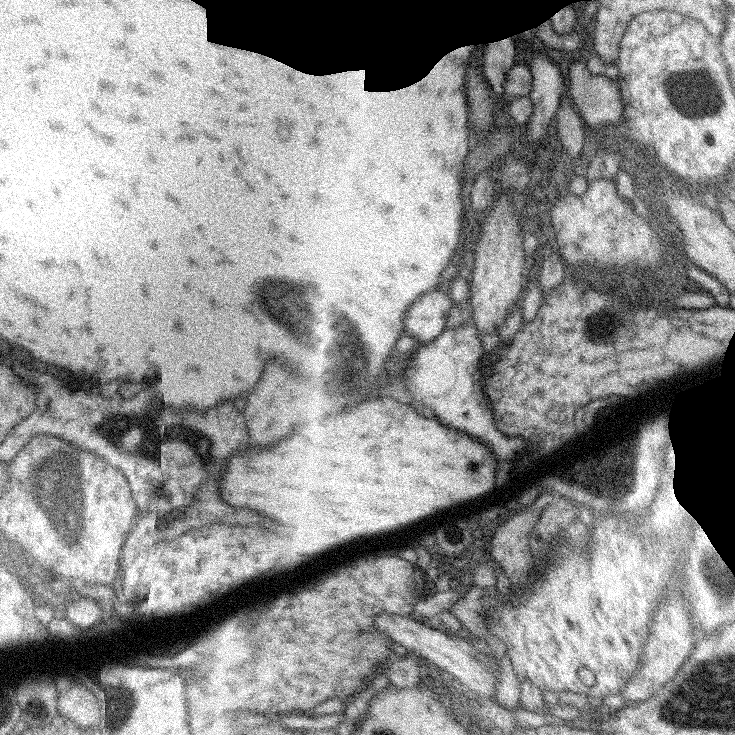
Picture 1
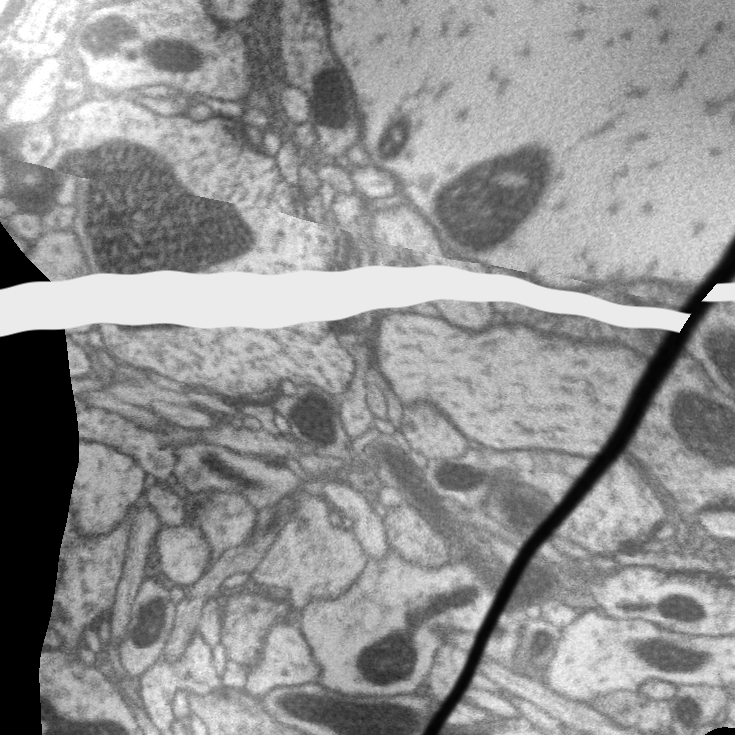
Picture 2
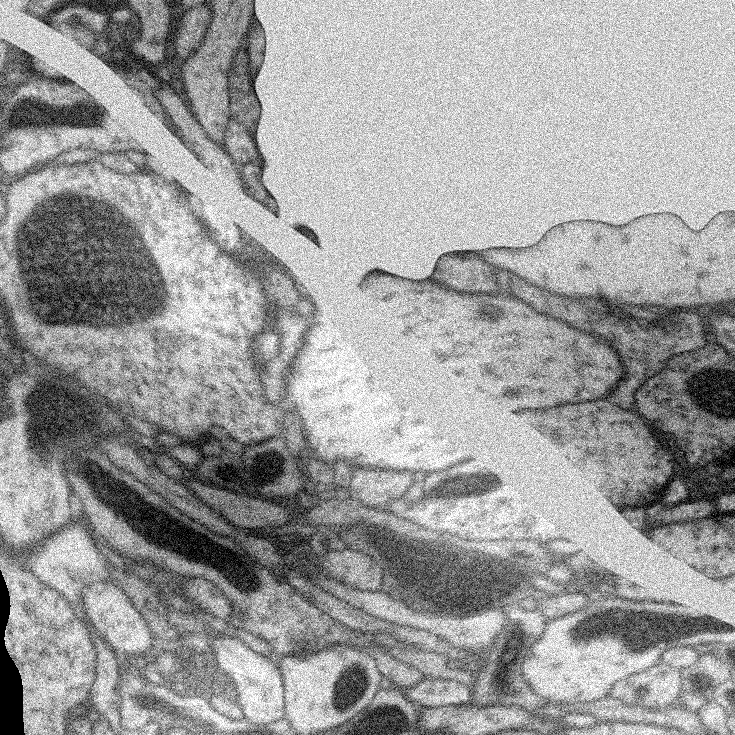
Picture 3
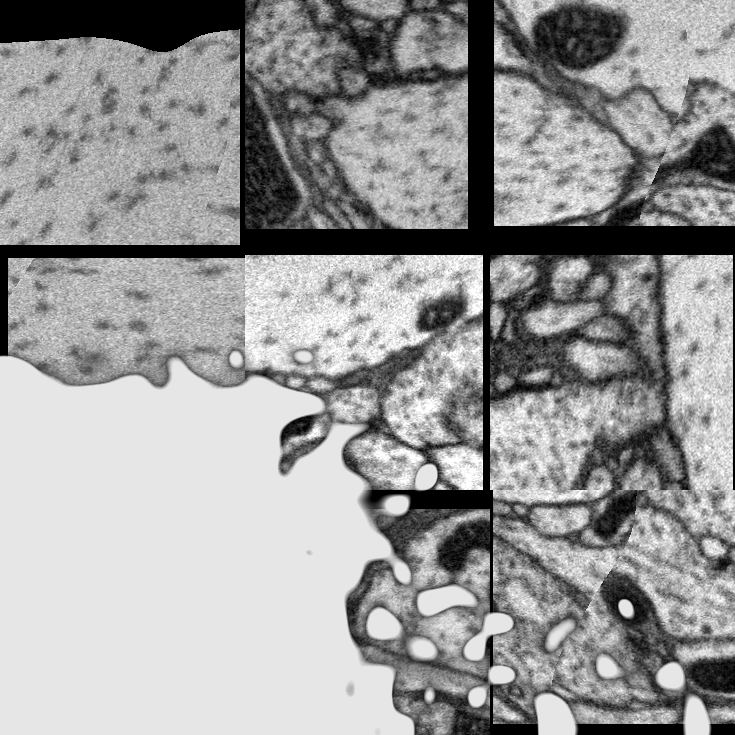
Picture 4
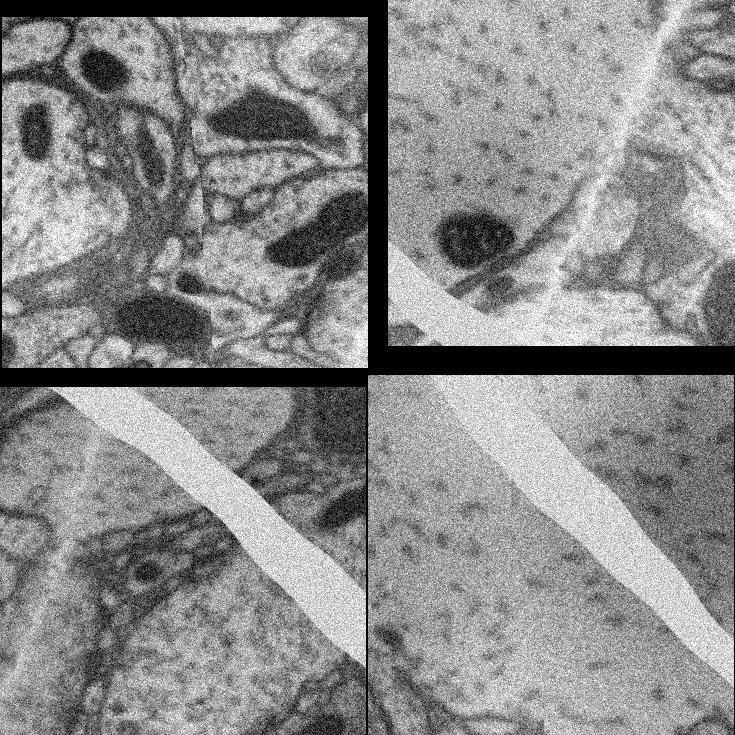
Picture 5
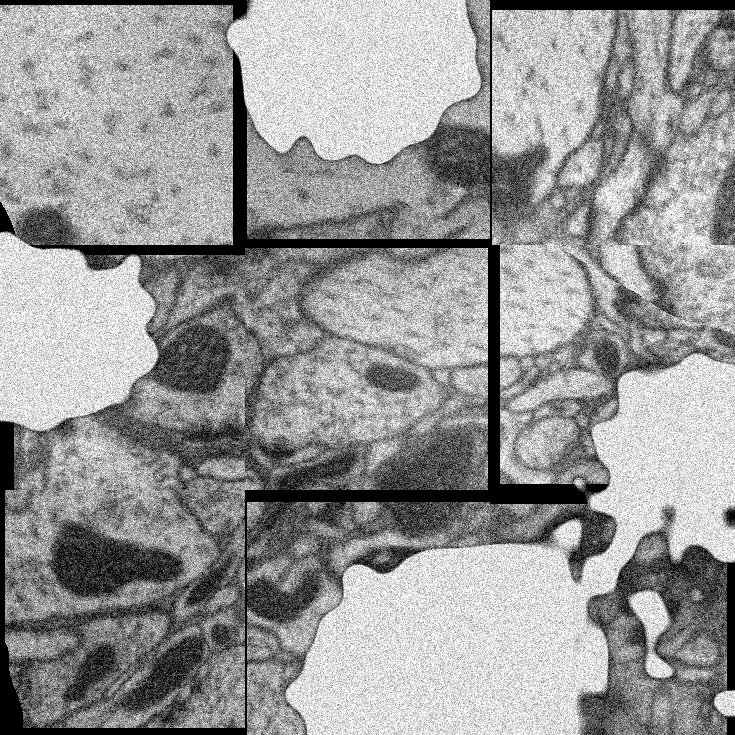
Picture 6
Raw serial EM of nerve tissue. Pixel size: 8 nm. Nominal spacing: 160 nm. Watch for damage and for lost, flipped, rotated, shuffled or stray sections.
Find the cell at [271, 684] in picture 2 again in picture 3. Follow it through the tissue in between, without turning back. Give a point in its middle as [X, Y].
[260, 686]

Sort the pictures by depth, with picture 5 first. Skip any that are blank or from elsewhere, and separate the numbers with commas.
5, 4, 1, 6, 3, 2

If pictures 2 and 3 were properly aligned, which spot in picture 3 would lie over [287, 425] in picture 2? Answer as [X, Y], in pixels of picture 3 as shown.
[213, 475]

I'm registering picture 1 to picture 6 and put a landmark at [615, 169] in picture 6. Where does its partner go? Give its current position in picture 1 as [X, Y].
[453, 318]

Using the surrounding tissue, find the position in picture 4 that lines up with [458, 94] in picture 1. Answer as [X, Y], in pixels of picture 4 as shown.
[695, 279]

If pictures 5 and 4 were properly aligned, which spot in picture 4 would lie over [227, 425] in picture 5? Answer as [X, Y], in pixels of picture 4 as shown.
[353, 170]

